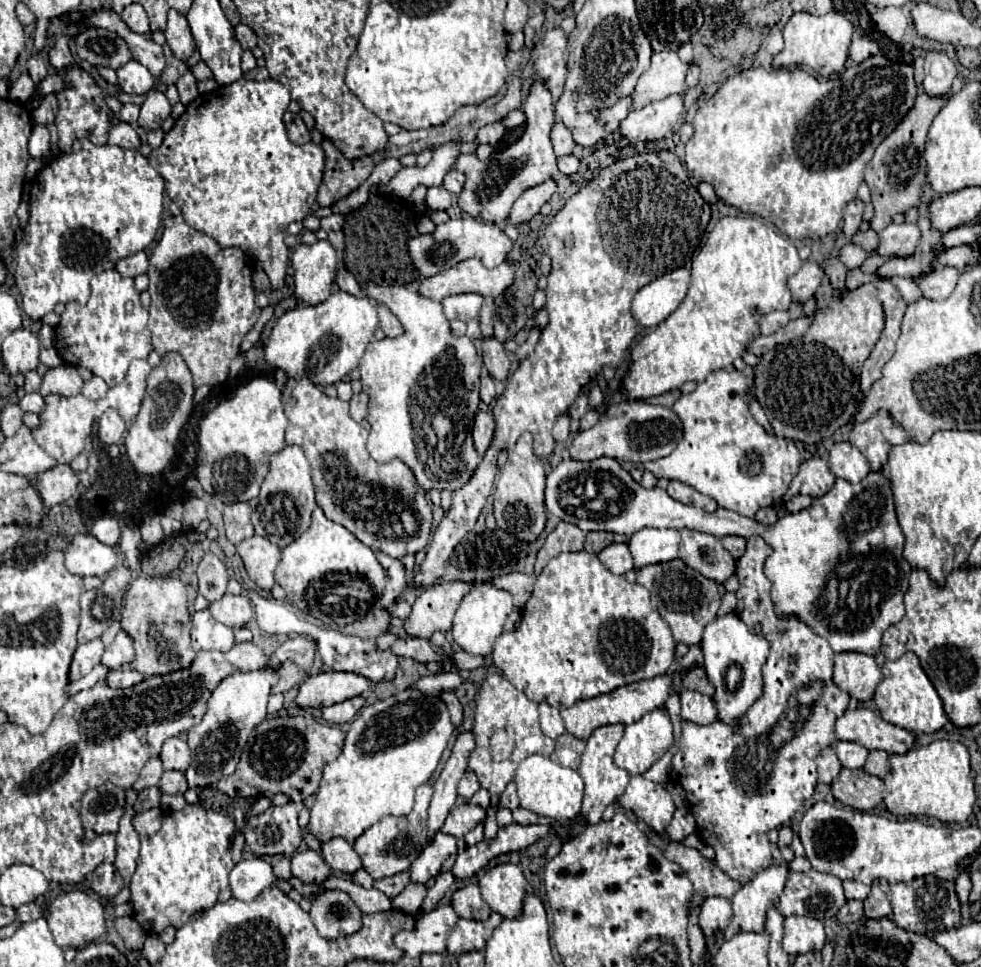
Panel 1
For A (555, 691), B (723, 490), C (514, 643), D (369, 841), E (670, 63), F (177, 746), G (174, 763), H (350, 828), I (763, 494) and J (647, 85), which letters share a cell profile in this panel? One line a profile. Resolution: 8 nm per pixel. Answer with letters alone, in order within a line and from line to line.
A C
B I
D
E J
F G
H

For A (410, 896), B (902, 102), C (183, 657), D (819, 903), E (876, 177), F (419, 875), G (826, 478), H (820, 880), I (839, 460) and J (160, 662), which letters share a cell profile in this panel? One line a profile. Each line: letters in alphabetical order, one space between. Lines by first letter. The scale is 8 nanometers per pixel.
A
B
C J
D H
E
F
G
I

